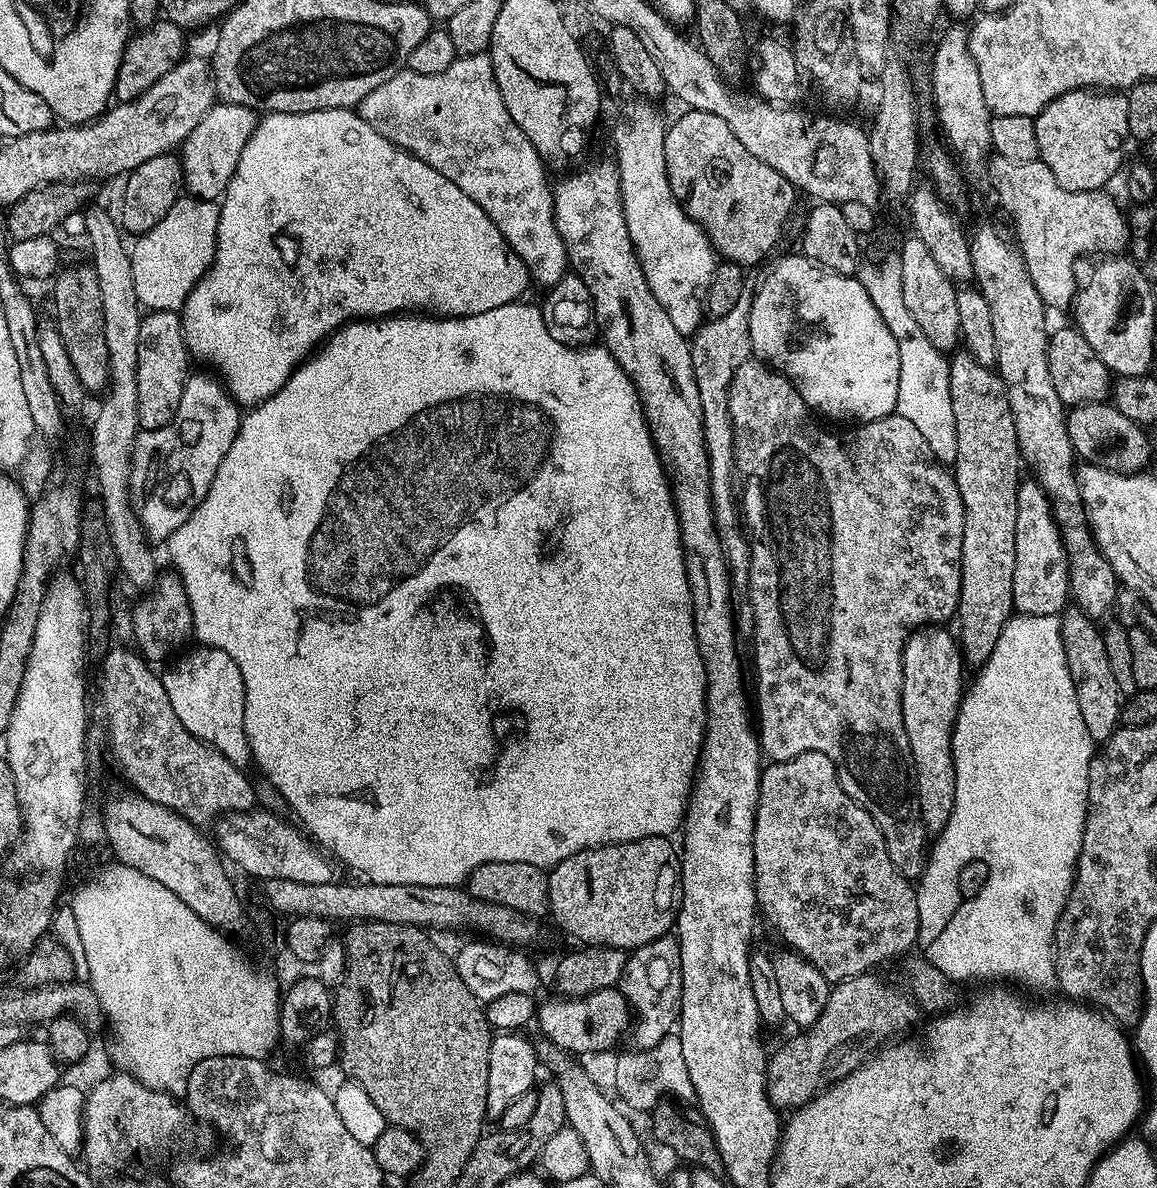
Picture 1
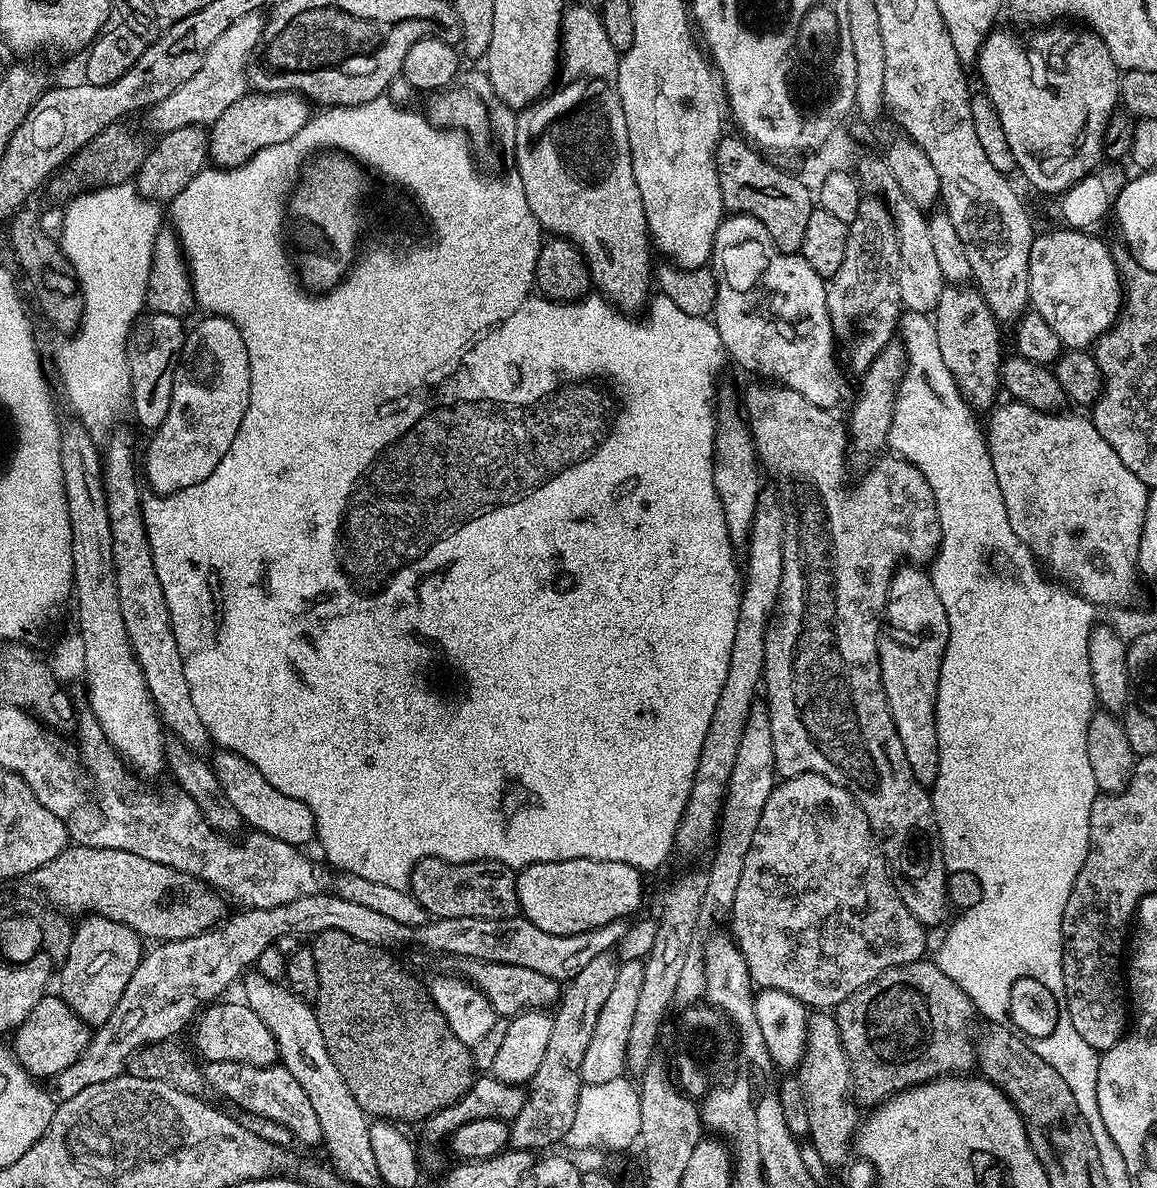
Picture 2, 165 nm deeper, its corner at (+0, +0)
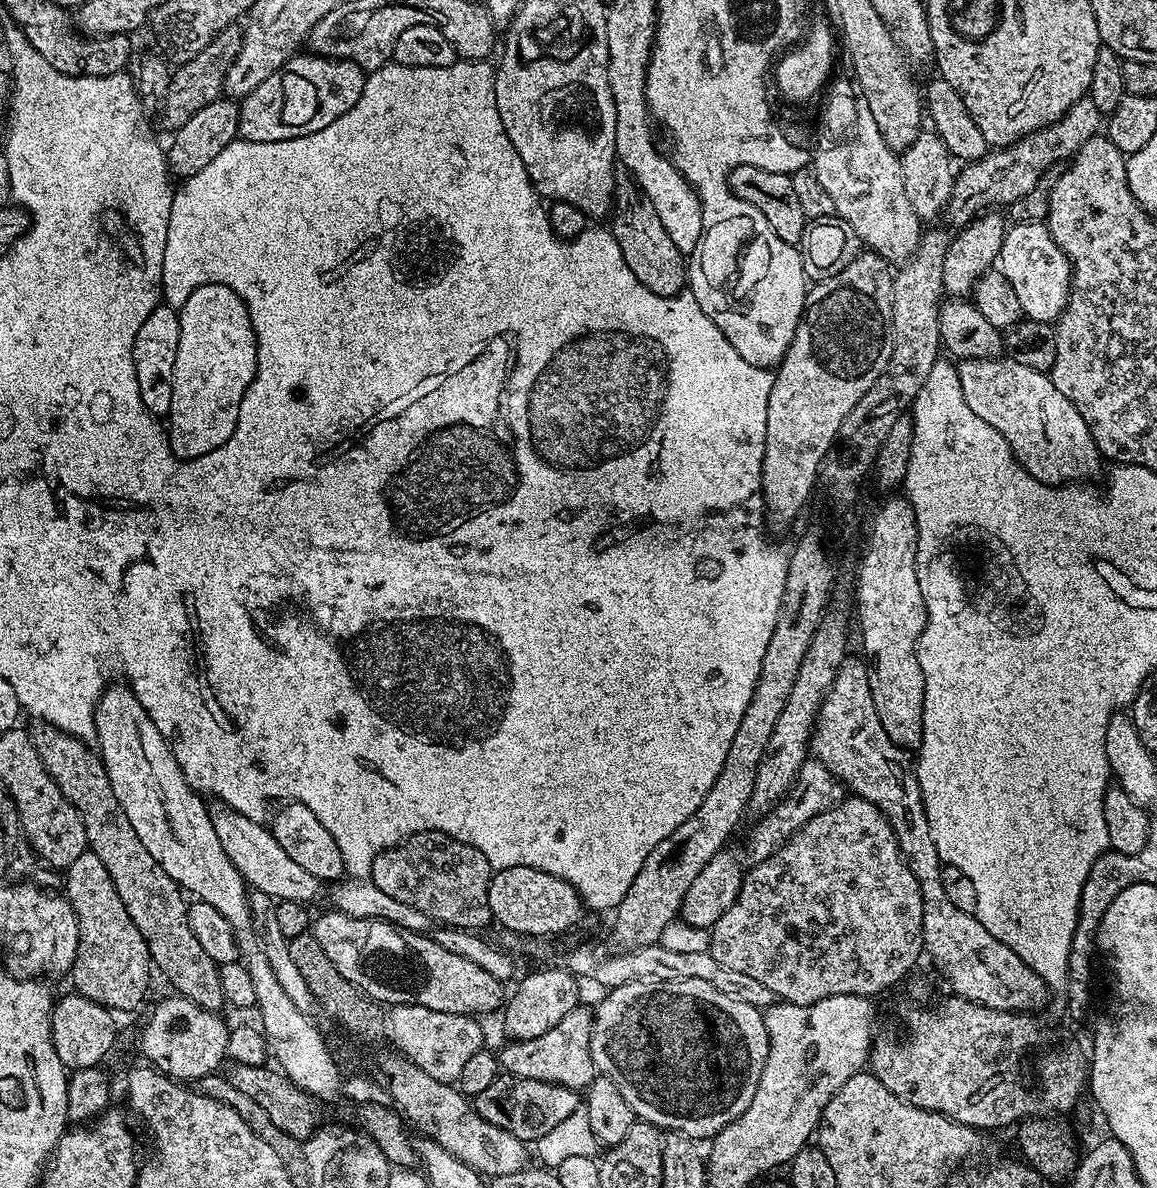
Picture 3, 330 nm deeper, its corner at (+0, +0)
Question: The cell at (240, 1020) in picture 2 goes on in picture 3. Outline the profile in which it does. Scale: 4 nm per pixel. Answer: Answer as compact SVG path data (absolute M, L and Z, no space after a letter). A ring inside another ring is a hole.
M172 994L169 1000L164 1000L148 1016L144 1029L140 1032L140 1052L145 1056L147 1063L156 1071L172 1077L177 1082L200 1082L204 1076L221 1071L220 1063L225 1063L228 1055L228 1034L230 1029L219 1015L184 996Z

